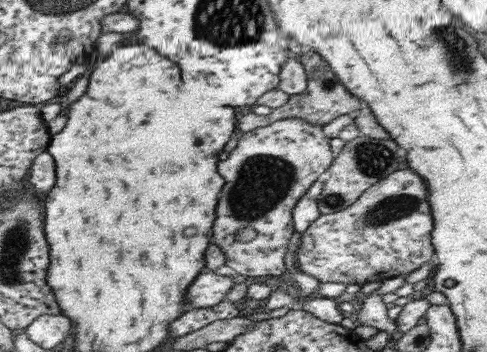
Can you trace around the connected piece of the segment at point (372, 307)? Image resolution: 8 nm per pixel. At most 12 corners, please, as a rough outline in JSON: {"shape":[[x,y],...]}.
{"shape":[[375,290],[361,297],[356,324],[399,335]]}

